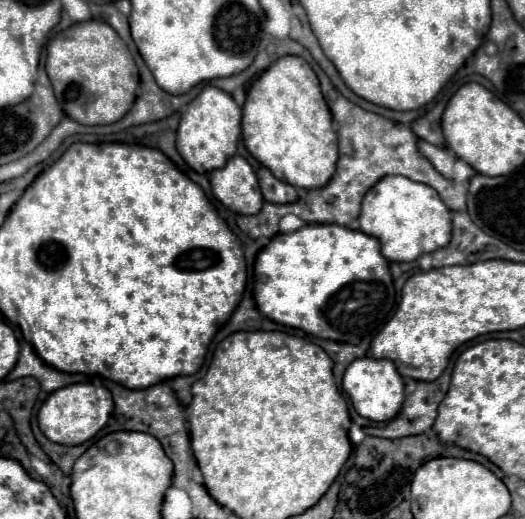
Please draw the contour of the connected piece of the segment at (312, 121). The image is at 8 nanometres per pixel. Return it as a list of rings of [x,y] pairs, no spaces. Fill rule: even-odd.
[[[282,56],[252,84],[244,104],[242,138],[260,164],[296,188],[322,188],[332,178],[338,160],[332,114],[304,58]]]

